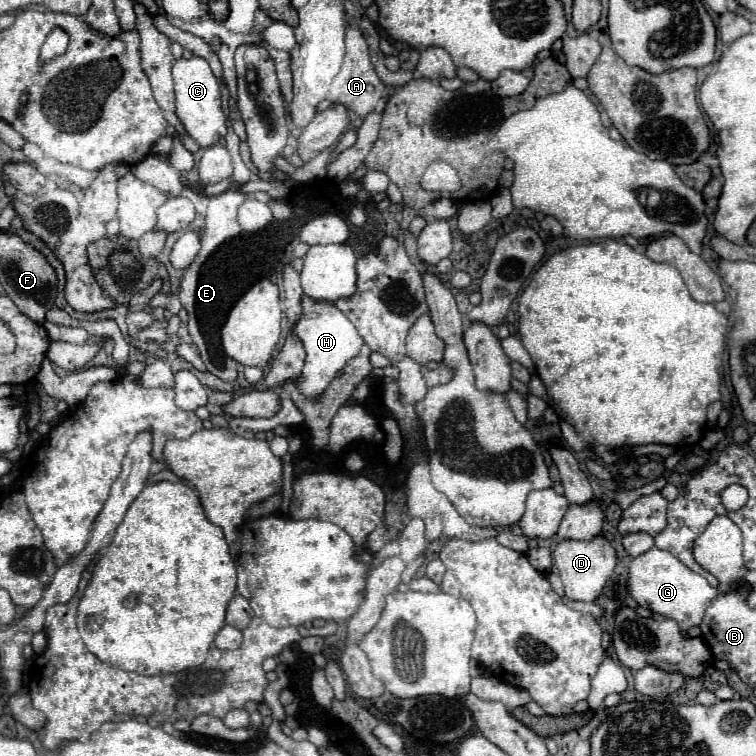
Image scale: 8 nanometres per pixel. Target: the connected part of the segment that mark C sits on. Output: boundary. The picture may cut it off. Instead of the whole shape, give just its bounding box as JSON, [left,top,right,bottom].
[172,57,226,147]

